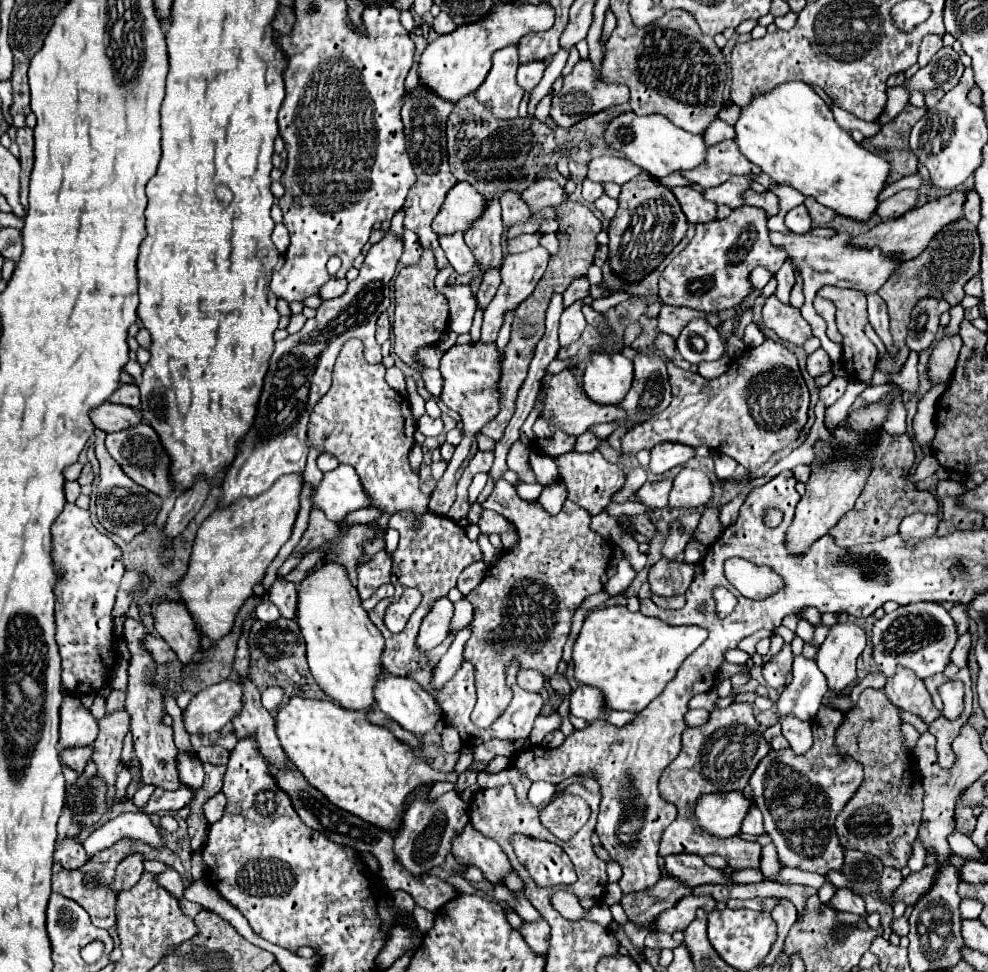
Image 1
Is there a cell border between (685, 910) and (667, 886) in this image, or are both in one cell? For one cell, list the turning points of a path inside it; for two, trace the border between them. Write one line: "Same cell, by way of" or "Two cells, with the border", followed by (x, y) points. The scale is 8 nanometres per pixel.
Two cells, with the border (655, 932), (654, 925), (656, 925), (657, 918), (665, 910), (676, 906), (679, 900), (682, 900), (685, 896), (692, 895)

